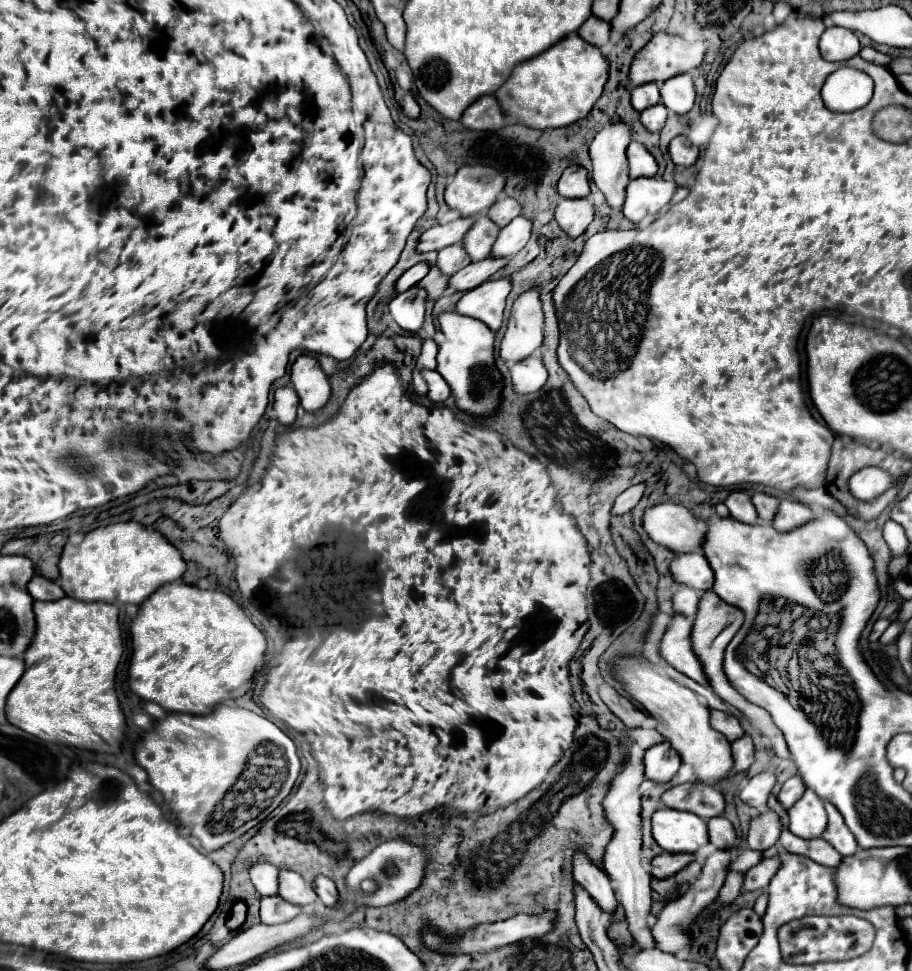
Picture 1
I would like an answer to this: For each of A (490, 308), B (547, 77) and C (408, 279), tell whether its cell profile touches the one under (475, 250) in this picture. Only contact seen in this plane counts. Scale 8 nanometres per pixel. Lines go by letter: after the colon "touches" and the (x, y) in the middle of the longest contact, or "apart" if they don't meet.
A: apart
B: apart
C: apart

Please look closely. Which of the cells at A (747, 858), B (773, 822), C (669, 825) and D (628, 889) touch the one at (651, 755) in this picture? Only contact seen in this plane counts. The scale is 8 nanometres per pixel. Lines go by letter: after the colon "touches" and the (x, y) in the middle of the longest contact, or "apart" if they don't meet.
A: apart
B: apart
C: apart
D: touches (644, 767)

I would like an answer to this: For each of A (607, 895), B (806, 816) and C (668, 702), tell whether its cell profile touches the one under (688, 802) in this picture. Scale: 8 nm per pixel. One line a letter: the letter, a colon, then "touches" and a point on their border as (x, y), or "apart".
A: apart
B: apart
C: touches (706, 783)

